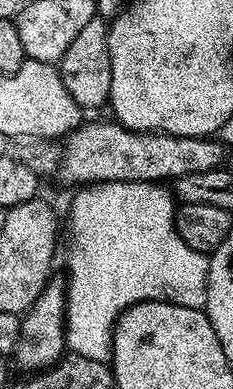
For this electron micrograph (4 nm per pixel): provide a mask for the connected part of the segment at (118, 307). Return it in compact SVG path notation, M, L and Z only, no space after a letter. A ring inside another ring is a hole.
M122 180L121 182L83 186L76 192L79 193L71 200L71 278L67 278L65 282L67 294L67 343L65 348L68 353L81 358L93 358L104 362L110 361L111 332L115 328L116 320L124 310L146 300L167 300L170 304L176 304L177 306L206 309L208 257L204 253L185 246L185 242L181 242L181 238L175 229L177 200L162 183L150 180Z

